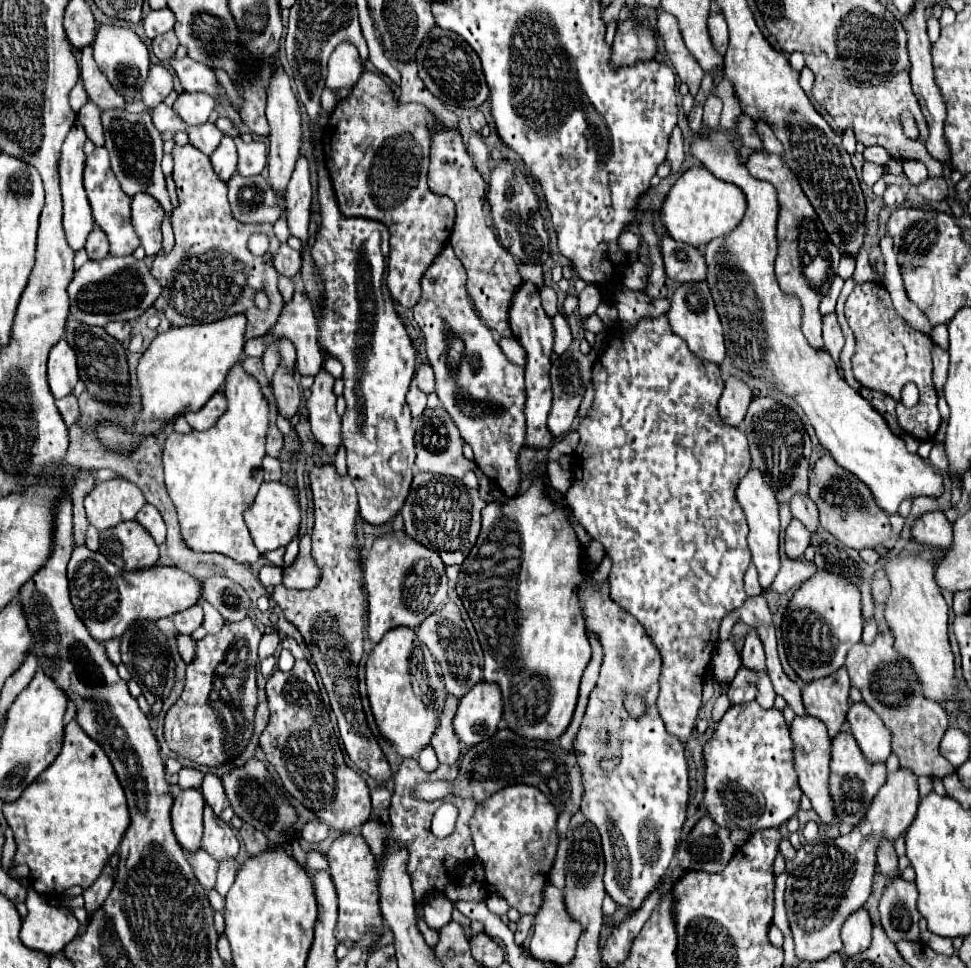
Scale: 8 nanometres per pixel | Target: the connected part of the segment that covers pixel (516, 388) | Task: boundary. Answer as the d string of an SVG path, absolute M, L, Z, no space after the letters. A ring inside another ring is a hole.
M450 245L442 249L426 271L422 295L412 313L426 339L426 355L436 375L436 395L442 407L454 419L462 439L474 449L478 467L506 497L516 497L522 481L518 455L526 445L524 369L506 359L492 331L474 311L466 293L466 271ZM452 337L464 341L462 361L456 369L448 365Z

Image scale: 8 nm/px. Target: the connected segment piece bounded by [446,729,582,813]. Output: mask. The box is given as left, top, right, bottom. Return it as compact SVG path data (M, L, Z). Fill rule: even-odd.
M500 729L492 739L482 741L474 747L470 747L466 751L466 755L460 761L460 775L446 785L446 793L456 793L460 797L474 797L476 803L484 801L486 797L490 797L492 793L496 793L498 789L504 789L508 785L514 783L526 783L526 785L538 785L542 781L542 793L554 801L554 807L562 813L562 811L572 811L576 813L580 809L580 801L582 801L582 781L580 781L580 769L578 769L578 761L576 761L576 753L570 747L570 751L564 751L560 747L560 741L530 741L526 737L518 737L518 733L510 731L510 729Z

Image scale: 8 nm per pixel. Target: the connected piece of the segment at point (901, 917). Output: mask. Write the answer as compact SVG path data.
M900 873L884 885L878 911L882 927L892 941L920 939L920 929L918 929L920 913L916 909L916 901L918 901L918 891L914 881L904 881Z

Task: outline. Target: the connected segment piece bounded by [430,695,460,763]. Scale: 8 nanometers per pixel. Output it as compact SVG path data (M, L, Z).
M448 695L442 717L440 717L440 725L438 725L438 729L432 737L432 743L430 743L434 747L440 763L456 763L460 757L458 735L454 733L454 727L452 727L456 709L458 709L458 699L454 695Z

